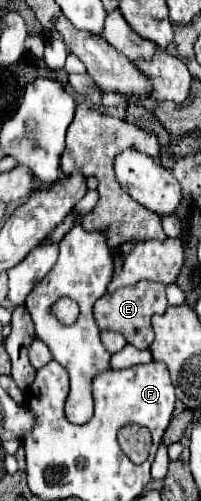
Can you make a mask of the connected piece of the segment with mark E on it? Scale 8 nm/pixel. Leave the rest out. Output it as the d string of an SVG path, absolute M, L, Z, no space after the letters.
M141 281L137 285L127 285L119 287L115 293L103 295L95 303L95 321L99 329L111 329L119 331L125 335L127 343L139 347L139 349L149 349L153 341L153 329L151 329L151 317L155 313L163 313L167 309L167 297L165 297L165 285L155 283L155 281Z

